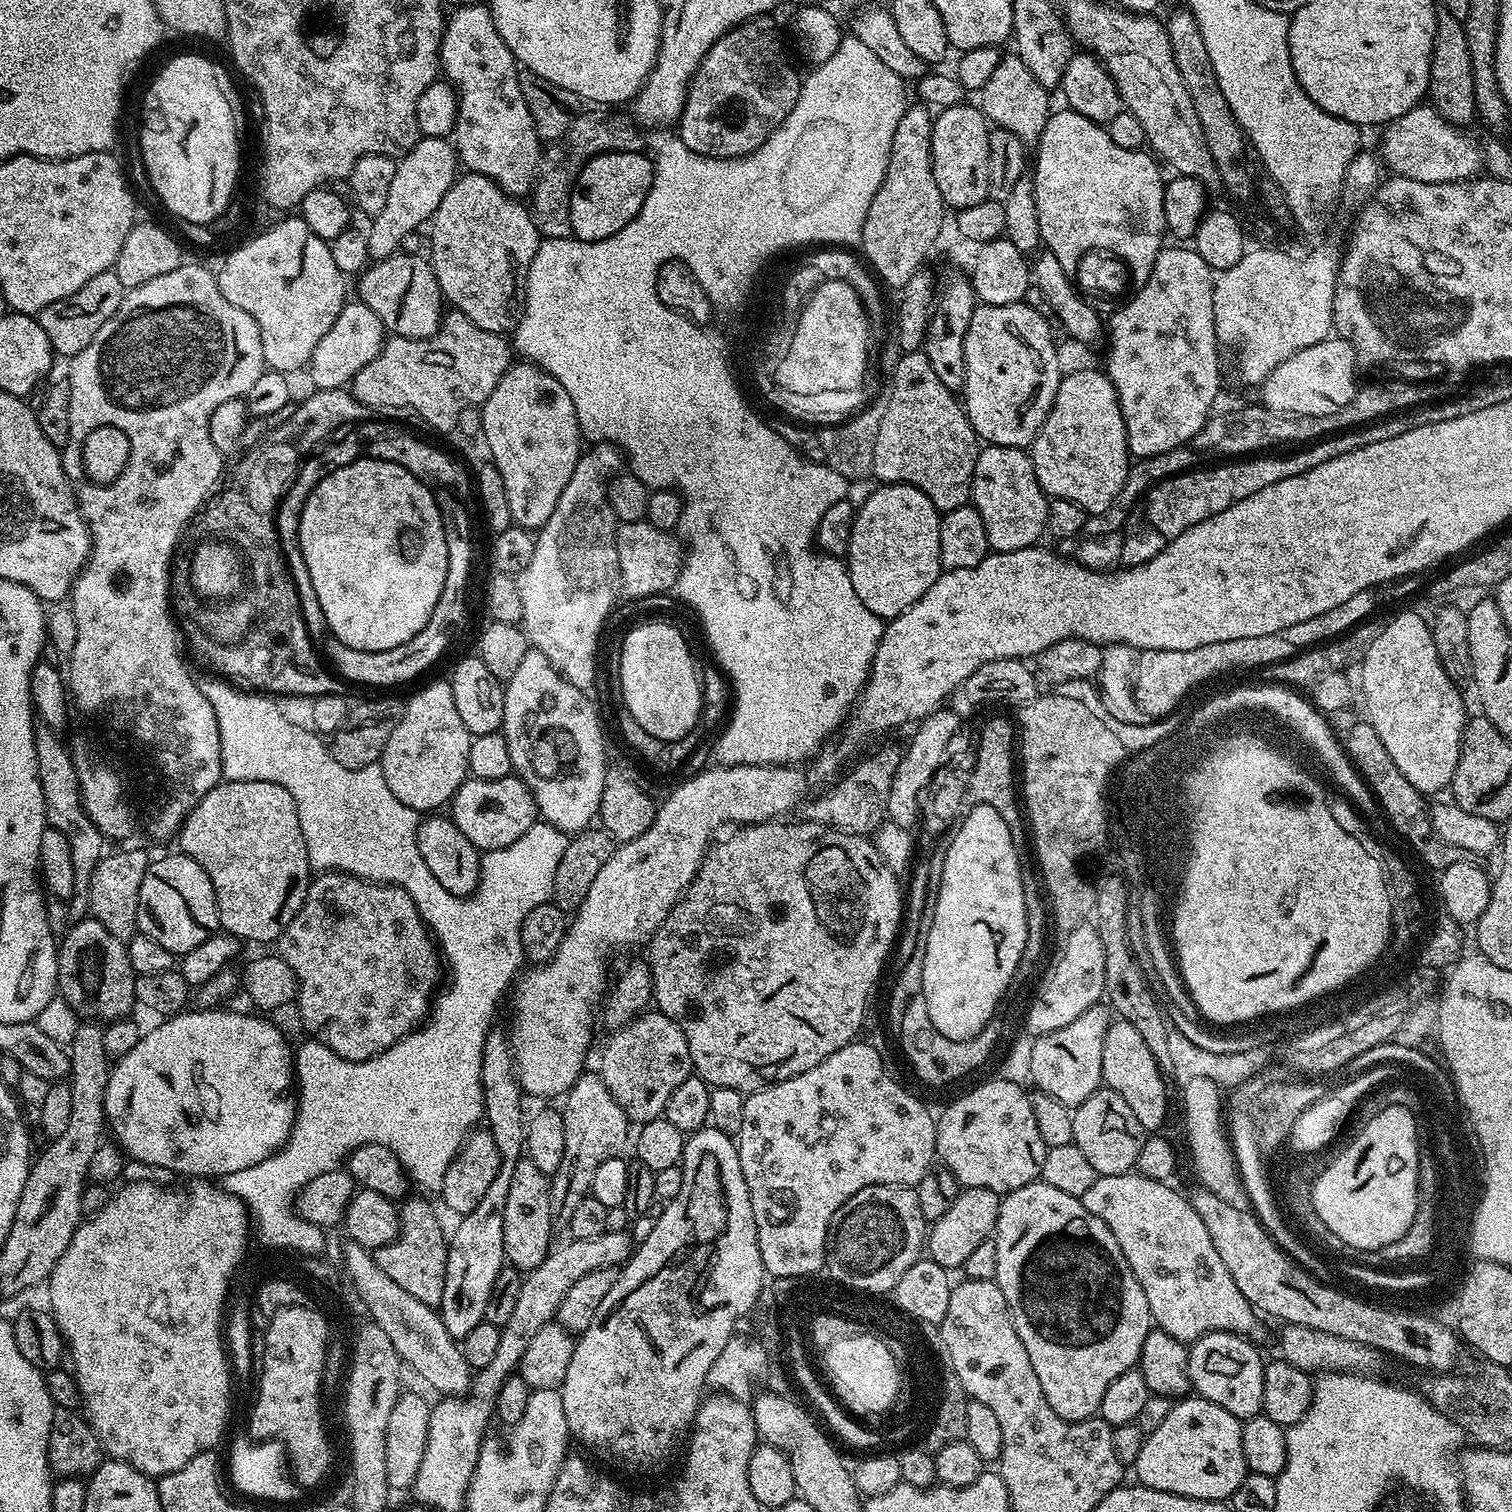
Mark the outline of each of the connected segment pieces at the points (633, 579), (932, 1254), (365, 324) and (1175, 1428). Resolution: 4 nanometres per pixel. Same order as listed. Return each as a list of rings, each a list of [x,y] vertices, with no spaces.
[[[647,519],[624,522],[616,529],[616,549],[618,550],[618,588],[632,600],[644,600],[659,592],[675,589],[676,579],[684,563],[682,544],[672,537],[671,531],[655,528]]]
[[[964,1188],[950,1210],[946,1210],[942,1218],[931,1221],[926,1232],[927,1259],[949,1270],[963,1269],[966,1258],[970,1258],[974,1249],[995,1233],[1001,1199],[1001,1193],[989,1188]]]
[[[359,302],[345,303],[343,310],[334,318],[334,326],[322,334],[322,342],[314,350],[310,361],[310,371],[313,382],[317,389],[342,388],[351,385],[352,380],[374,358],[380,353],[386,339],[384,323],[370,310],[370,306]]]
[[[1180,1398],[1173,1403],[1170,1414],[1162,1418],[1162,1422],[1155,1430],[1147,1433],[1144,1445],[1138,1454],[1134,1465],[1135,1479],[1145,1488],[1162,1490],[1179,1496],[1189,1496],[1199,1500],[1227,1501],[1238,1490],[1242,1478],[1249,1474],[1246,1458],[1242,1454],[1241,1421],[1236,1419],[1230,1410],[1222,1410],[1209,1400],[1199,1398]]]

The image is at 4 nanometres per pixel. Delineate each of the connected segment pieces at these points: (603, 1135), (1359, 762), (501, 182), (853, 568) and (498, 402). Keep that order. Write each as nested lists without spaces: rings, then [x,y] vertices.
[[[581,1074],[574,1082],[574,1086],[562,1097],[562,1111],[566,1126],[566,1150],[562,1150],[562,1163],[551,1176],[548,1189],[550,1190],[550,1218],[553,1229],[567,1229],[578,1202],[592,1191],[594,1173],[598,1166],[606,1162],[611,1156],[619,1156],[625,1150],[624,1143],[629,1143],[628,1127],[630,1121],[622,1106],[610,1094],[604,1084],[604,1079],[598,1074]]]
[[[1361,722],[1354,725],[1349,730],[1348,737],[1346,735],[1343,737],[1342,743],[1344,753],[1359,770],[1360,777],[1368,784],[1368,789],[1371,790],[1382,816],[1392,823],[1393,830],[1420,855],[1420,860],[1426,867],[1443,870],[1454,866],[1454,862],[1477,863],[1477,856],[1470,850],[1455,848],[1442,838],[1438,838],[1432,825],[1429,805],[1427,803],[1424,805],[1425,797],[1417,788],[1410,786],[1406,774],[1402,774],[1398,766],[1394,766],[1394,758],[1386,754],[1386,746],[1382,746],[1382,738],[1378,738],[1372,724]]]
[[[468,4],[458,9],[453,16],[451,13],[447,17],[444,37],[440,43],[440,67],[447,83],[455,88],[460,101],[454,133],[454,147],[459,163],[467,171],[490,178],[506,195],[513,198],[527,197],[532,185],[536,183],[536,173],[542,163],[542,141],[536,133],[530,106],[526,106],[526,98],[522,98],[521,69],[510,46],[502,42],[502,34],[498,34],[494,26],[491,7]]]
[[[885,484],[876,489],[864,500],[864,505],[857,507],[852,522],[852,533],[846,553],[846,563],[850,582],[854,582],[854,594],[862,598],[862,606],[870,610],[875,616],[887,622],[895,616],[901,616],[940,576],[940,547],[938,534],[940,533],[941,513],[934,506],[934,502],[922,490],[909,484]]]
[[[516,362],[509,367],[498,386],[494,386],[490,398],[486,398],[479,412],[478,424],[489,444],[491,463],[496,465],[498,474],[502,474],[502,486],[506,486],[513,525],[529,530],[543,528],[550,514],[554,514],[554,506],[558,498],[562,498],[562,490],[566,490],[566,482],[570,482],[574,466],[582,455],[582,433],[570,394],[562,390],[562,382],[558,382],[543,368],[531,362]]]

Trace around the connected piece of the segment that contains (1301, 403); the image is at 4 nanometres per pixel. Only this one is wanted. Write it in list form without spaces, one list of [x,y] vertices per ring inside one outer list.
[[[1329,338],[1306,350],[1298,350],[1286,362],[1282,362],[1264,379],[1263,407],[1293,416],[1329,416],[1346,406],[1356,396],[1356,351],[1350,342],[1339,338]]]

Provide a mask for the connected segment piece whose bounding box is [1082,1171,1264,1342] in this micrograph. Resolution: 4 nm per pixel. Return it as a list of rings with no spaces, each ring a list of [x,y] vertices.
[[[1131,1171],[1117,1176],[1097,1176],[1094,1186],[1086,1190],[1082,1199],[1086,1210],[1094,1218],[1102,1218],[1110,1234],[1114,1234],[1134,1278],[1138,1278],[1138,1286],[1142,1286],[1142,1294],[1146,1294],[1146,1302],[1150,1302],[1155,1327],[1185,1342],[1198,1340],[1208,1332],[1233,1332],[1260,1342],[1264,1336],[1261,1317],[1242,1290],[1238,1290],[1234,1278],[1230,1278],[1226,1262],[1218,1258],[1214,1238],[1210,1238],[1210,1230],[1206,1230],[1206,1222],[1194,1210],[1191,1199],[1187,1195],[1179,1196],[1172,1186]]]

